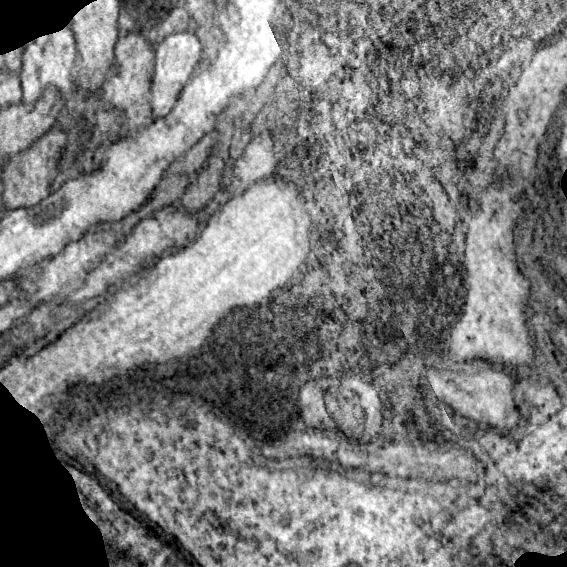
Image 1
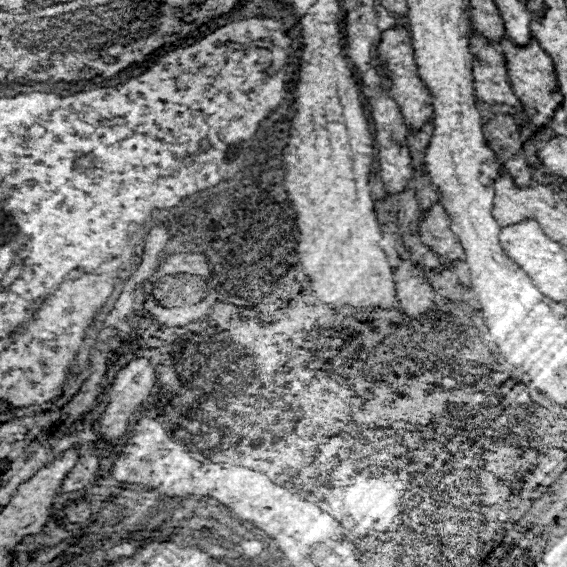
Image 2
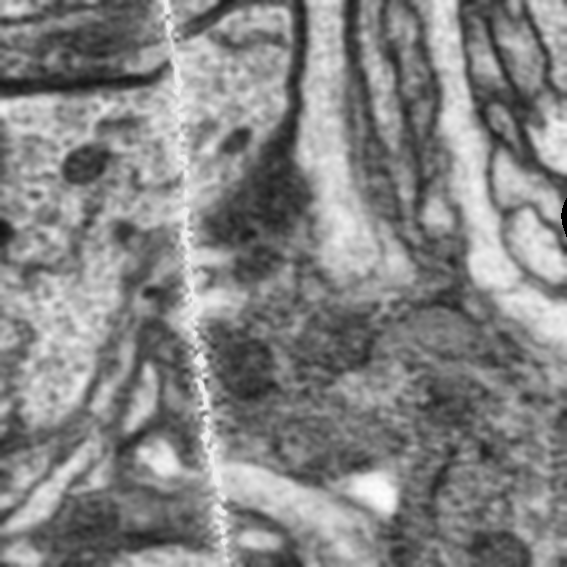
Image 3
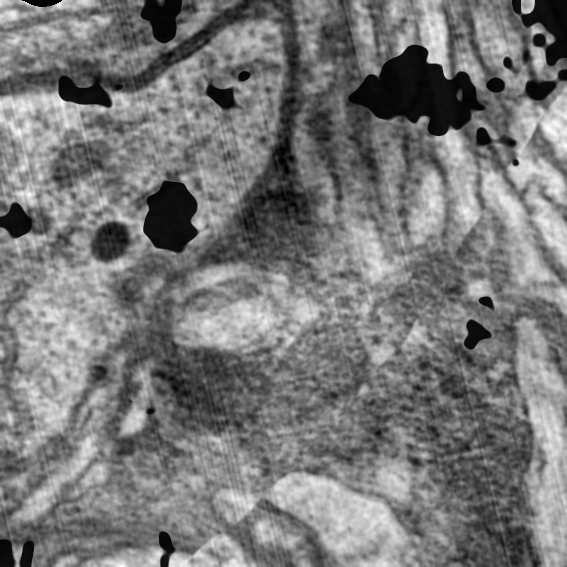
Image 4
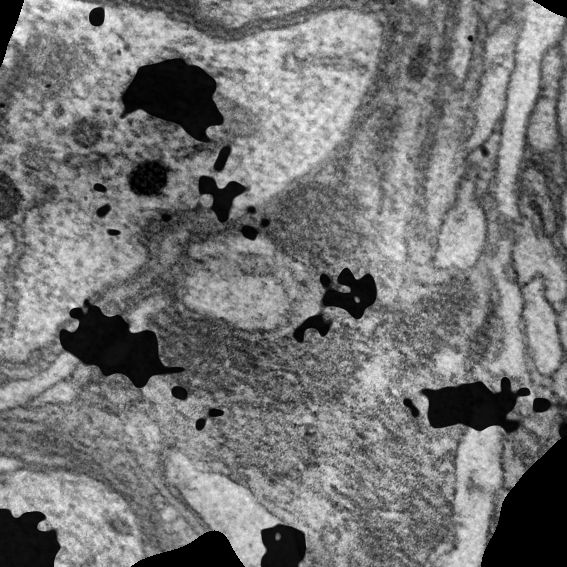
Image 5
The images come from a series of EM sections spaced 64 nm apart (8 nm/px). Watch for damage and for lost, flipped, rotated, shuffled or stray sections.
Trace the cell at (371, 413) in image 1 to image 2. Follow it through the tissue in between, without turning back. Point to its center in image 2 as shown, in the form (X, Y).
(178, 316)

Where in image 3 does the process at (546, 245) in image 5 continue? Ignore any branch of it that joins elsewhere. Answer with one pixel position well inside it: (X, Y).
(514, 184)

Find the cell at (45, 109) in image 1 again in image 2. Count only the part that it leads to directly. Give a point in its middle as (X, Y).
(532, 73)

